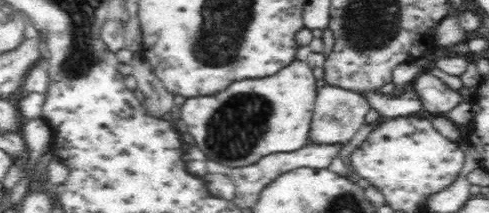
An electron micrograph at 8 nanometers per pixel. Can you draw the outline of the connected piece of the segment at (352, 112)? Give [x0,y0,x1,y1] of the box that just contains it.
[310,85,370,143]

